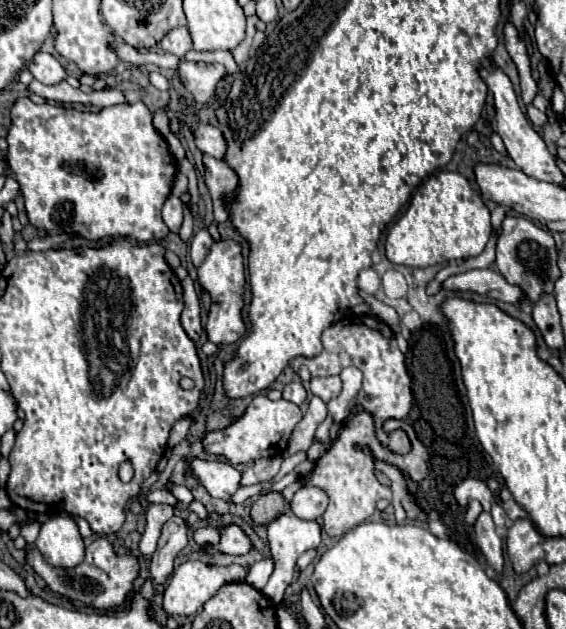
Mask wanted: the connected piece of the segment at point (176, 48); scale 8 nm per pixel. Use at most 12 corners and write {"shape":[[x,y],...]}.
{"shape":[[174,28],[160,46],[178,58],[192,48],[188,28]]}

